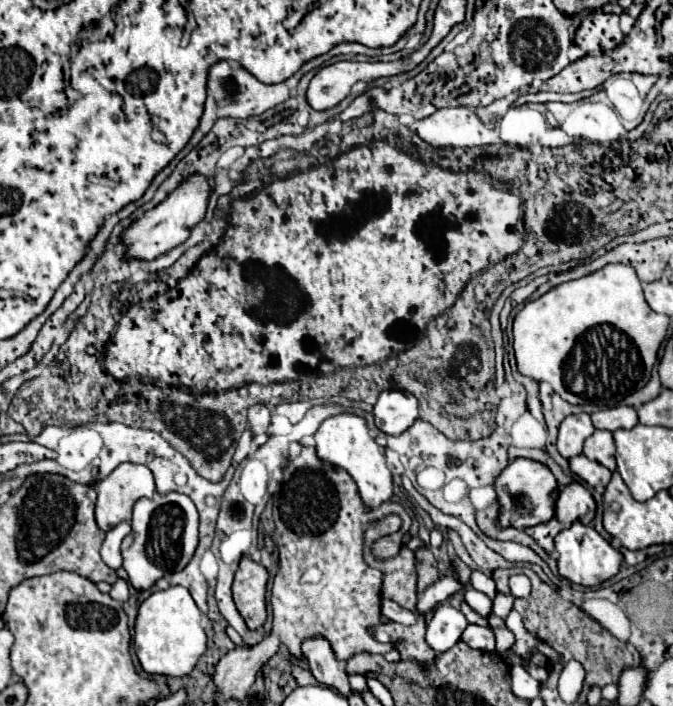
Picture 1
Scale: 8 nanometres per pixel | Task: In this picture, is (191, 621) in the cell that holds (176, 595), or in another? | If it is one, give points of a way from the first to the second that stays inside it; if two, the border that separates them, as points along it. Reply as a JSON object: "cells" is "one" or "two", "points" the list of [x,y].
{"cells":"one","points":[[180,609]]}

